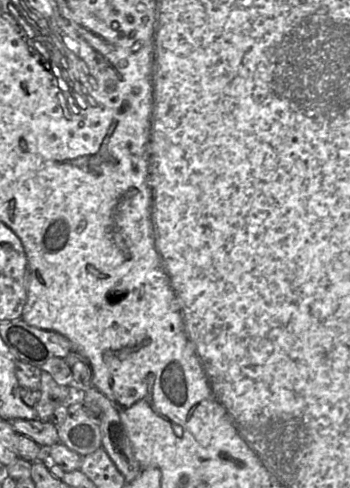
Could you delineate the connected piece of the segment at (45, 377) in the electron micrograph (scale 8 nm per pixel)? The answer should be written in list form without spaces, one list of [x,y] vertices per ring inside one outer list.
[[[48,371],[41,372],[40,399],[33,407],[38,419],[49,422],[50,417],[58,407],[68,407],[83,402],[85,392],[55,381]]]

